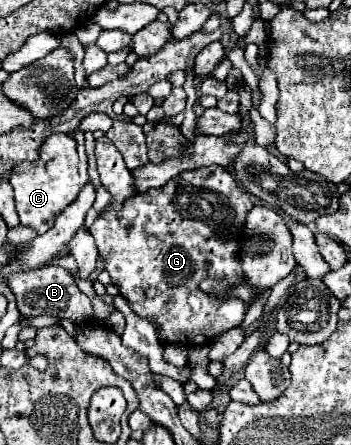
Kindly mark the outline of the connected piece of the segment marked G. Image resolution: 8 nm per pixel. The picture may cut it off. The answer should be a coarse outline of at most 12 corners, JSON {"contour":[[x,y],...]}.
{"contour":[[183,171],[89,227],[105,271],[161,345],[205,345],[249,303],[251,195]]}

